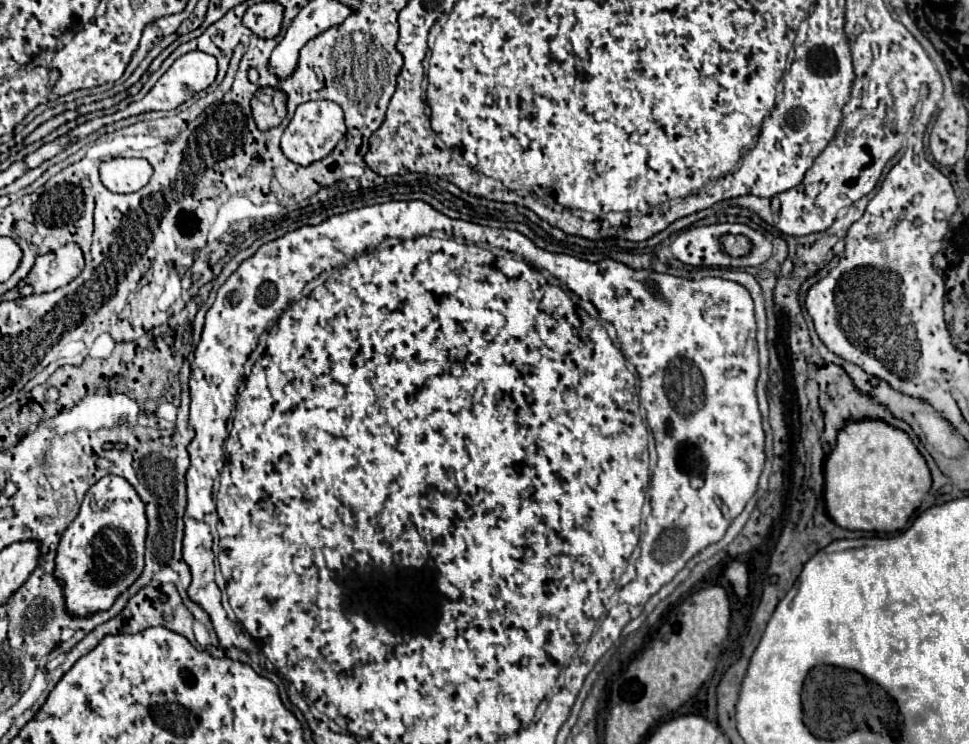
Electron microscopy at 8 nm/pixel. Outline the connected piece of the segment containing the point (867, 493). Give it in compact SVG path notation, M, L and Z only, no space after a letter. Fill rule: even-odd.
M850 421L838 435L834 451L828 455L824 465L826 475L826 511L832 521L850 531L874 531L874 533L896 533L906 527L912 513L920 507L922 497L932 485L932 477L924 457L918 453L910 437L882 421Z

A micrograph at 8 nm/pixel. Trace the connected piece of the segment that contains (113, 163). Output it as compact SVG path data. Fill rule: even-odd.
M114 157L100 165L100 181L112 193L140 191L152 177L152 165L146 159Z

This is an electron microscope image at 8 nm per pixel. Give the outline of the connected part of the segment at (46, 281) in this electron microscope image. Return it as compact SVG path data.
M76 243L62 245L56 251L40 255L36 259L34 269L28 273L24 281L34 289L34 293L48 293L58 287L68 285L82 273L84 257Z

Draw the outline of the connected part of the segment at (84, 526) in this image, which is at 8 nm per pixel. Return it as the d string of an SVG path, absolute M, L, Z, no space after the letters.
M106 475L88 489L76 519L68 525L56 549L54 575L64 587L68 615L84 617L92 611L106 611L140 577L146 527L144 503L124 477Z

